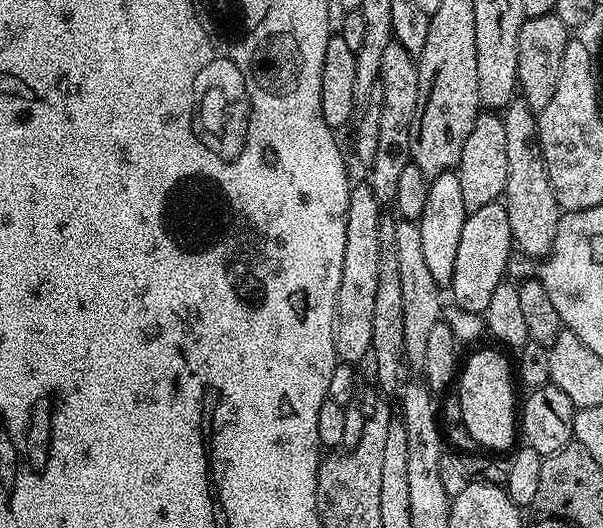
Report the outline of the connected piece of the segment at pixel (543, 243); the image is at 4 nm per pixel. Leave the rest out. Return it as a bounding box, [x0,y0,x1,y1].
[502,99,561,259]

